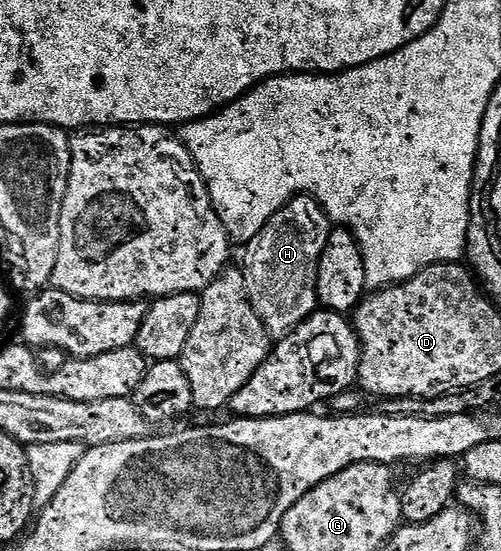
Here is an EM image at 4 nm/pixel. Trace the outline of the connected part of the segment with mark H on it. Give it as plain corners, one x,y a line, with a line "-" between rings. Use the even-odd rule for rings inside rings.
301,195
286,202
266,223
266,227
262,227
255,241
251,242
252,254
248,257
248,265
243,266
246,291
254,311
258,311
262,323
268,328
269,337
273,339
284,337
302,324
310,314
317,312
318,263
322,259
326,239
331,235
333,228
322,206
314,198

